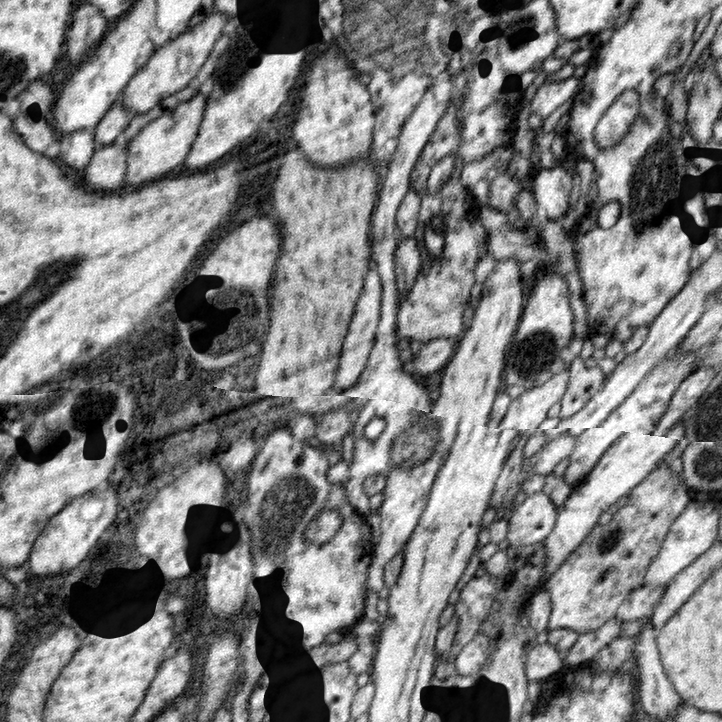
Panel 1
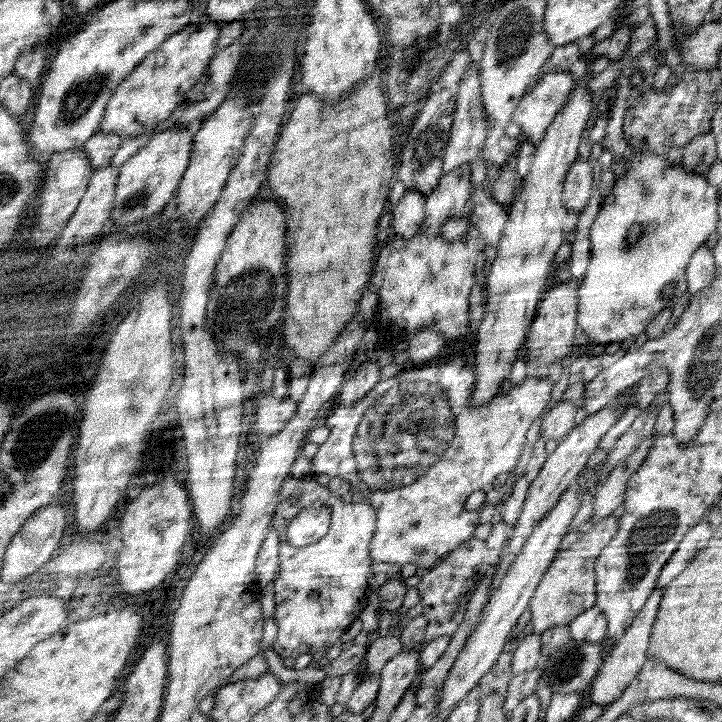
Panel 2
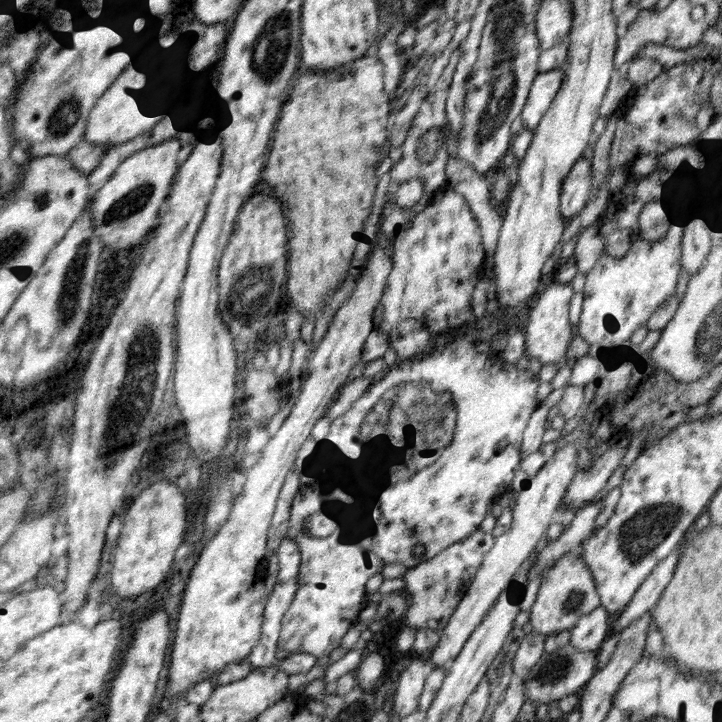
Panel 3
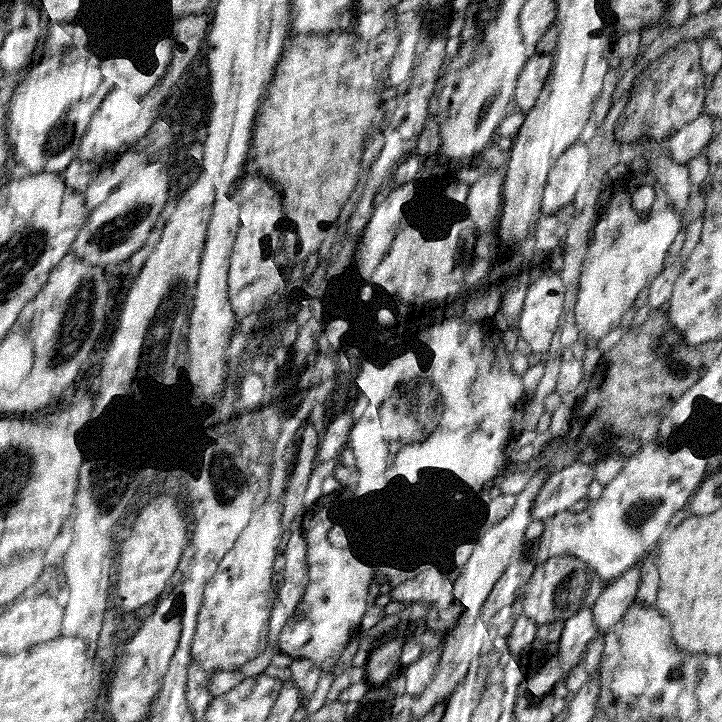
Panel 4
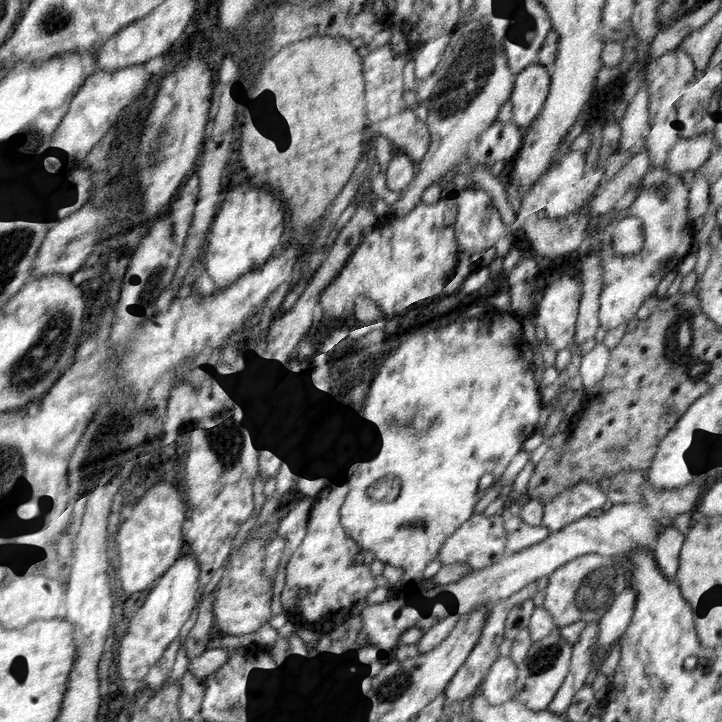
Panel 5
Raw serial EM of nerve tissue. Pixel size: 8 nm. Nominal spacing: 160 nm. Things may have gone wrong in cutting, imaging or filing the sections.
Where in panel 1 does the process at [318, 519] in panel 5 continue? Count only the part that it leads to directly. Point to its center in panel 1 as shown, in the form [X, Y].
[307, 591]

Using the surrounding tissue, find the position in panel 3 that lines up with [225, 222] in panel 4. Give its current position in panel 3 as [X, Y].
[218, 211]

